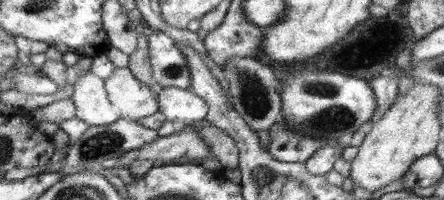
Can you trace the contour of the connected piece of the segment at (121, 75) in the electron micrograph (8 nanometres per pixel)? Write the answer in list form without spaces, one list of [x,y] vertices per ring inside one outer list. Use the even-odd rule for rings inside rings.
[[[128,67],[115,68],[104,80],[109,99],[120,113],[121,118],[138,122],[157,113],[159,100],[152,89],[133,76]]]

